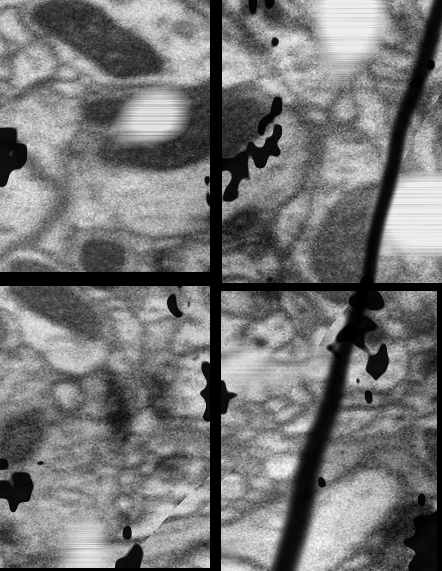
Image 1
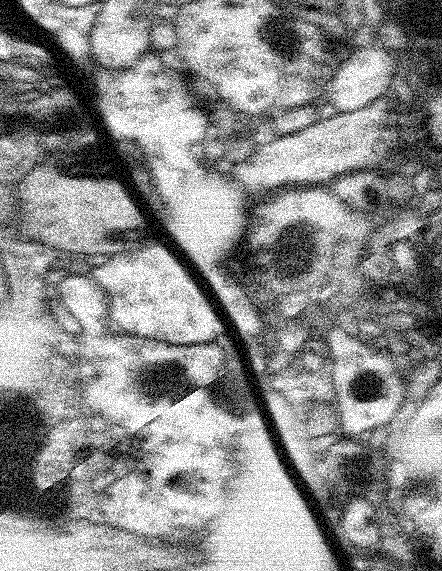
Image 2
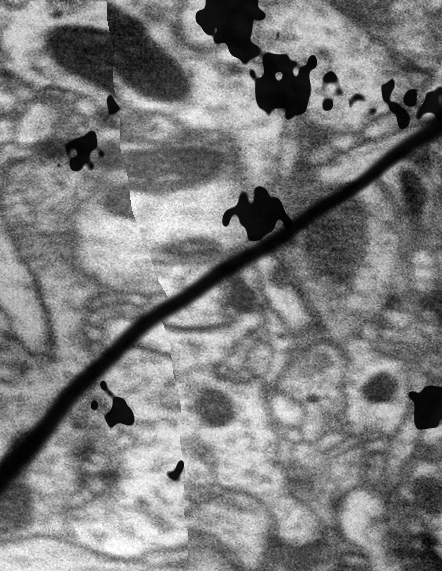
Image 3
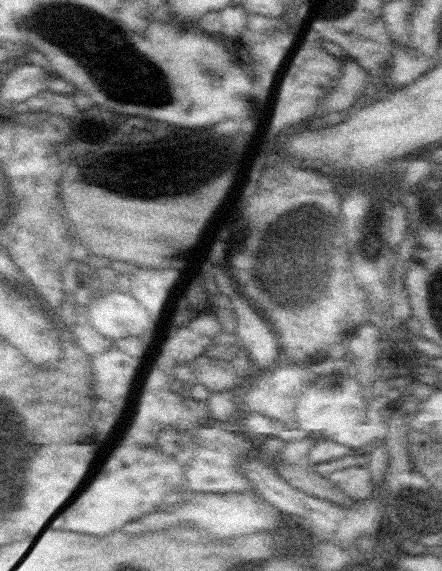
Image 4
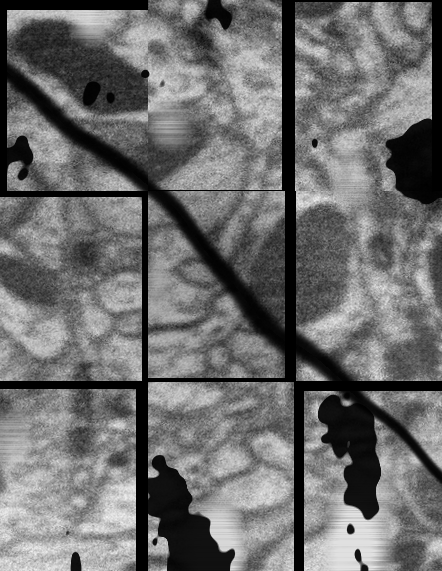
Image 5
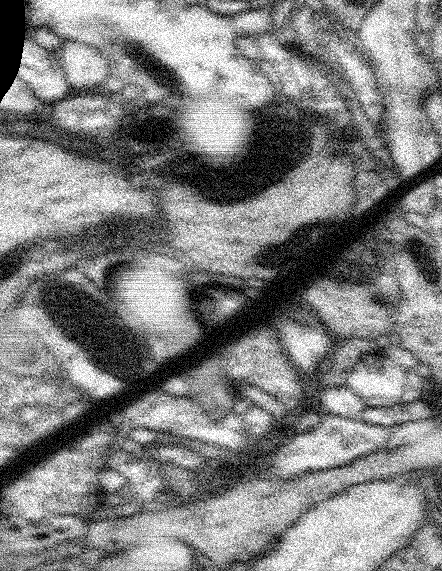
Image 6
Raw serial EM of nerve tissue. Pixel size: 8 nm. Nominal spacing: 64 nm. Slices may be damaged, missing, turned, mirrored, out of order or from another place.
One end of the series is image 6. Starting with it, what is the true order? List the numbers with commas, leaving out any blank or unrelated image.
6, 1, 5, 4, 3, 2

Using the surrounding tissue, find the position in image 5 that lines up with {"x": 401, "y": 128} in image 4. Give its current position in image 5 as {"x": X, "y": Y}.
{"x": 394, "y": 121}

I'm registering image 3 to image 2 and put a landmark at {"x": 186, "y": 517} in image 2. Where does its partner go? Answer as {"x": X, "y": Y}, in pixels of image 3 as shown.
{"x": 157, "y": 548}

